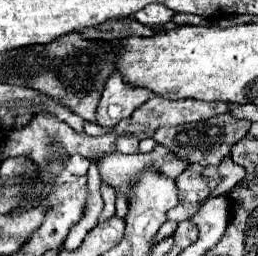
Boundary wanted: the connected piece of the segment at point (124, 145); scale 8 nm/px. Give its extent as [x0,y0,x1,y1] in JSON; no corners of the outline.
[117,135,137,153]

